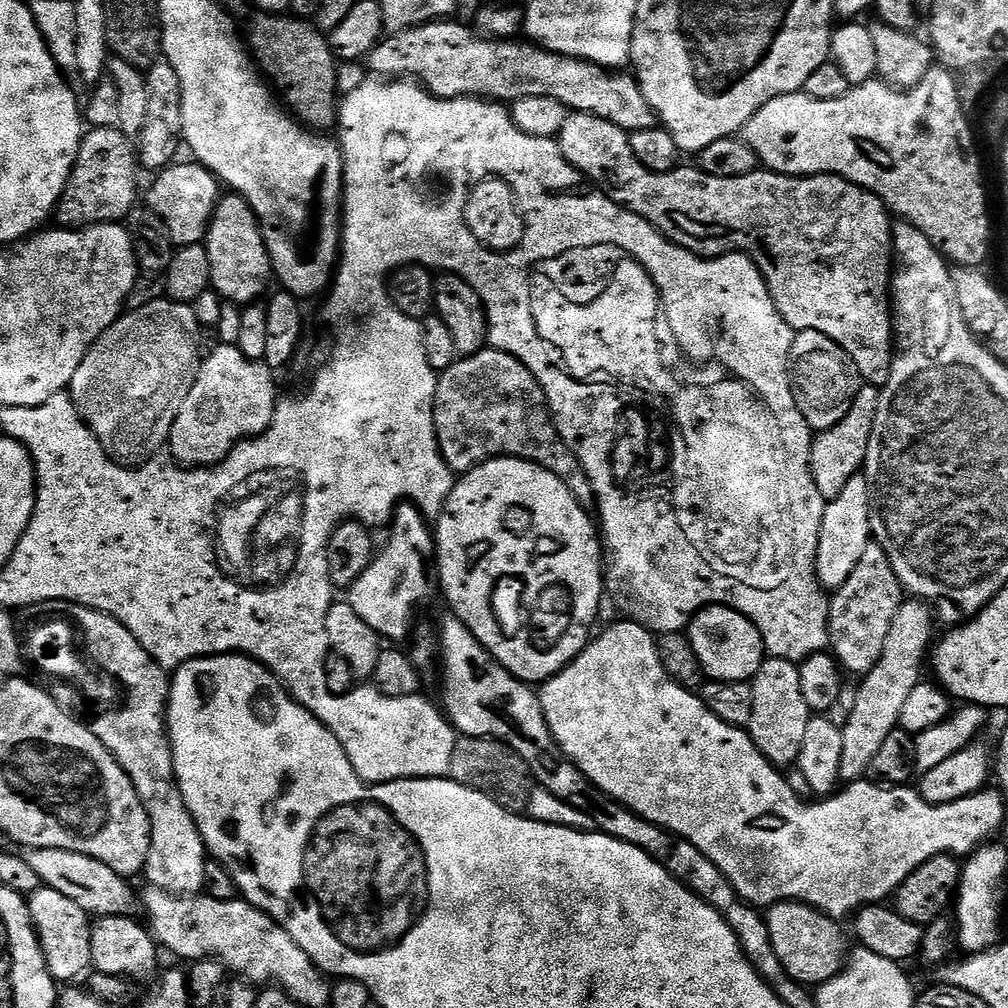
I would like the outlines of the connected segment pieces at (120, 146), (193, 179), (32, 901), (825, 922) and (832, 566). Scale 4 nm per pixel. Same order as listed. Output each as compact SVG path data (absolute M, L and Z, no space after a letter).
M89 127L81 139L64 192L56 203L55 223L65 228L83 228L90 224L123 221L138 204L136 168L138 152L128 134L121 132L119 127Z
M171 163L155 173L156 181L148 188L147 207L152 208L162 222L166 222L173 245L199 244L207 237L208 224L222 195L222 185L201 164Z
M41 886L37 892L27 897L28 912L32 916L32 927L40 938L40 947L44 950L46 966L52 979L57 982L76 982L84 971L92 968L92 926L93 921L88 913L78 906L78 902L70 902L66 894L58 894L58 890Z
M780 900L767 909L766 919L774 954L791 980L805 986L819 986L844 967L844 932L836 925L839 923L825 912L801 904L799 900Z
M857 474L850 477L836 497L824 505L816 551L816 579L820 581L821 588L835 590L842 587L854 566L858 564L862 550L873 539L872 532L874 533L874 525L868 482L863 475Z

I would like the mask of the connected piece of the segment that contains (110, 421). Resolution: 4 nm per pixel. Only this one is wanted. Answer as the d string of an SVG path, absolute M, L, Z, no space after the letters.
M161 298L133 312L125 311L92 343L86 358L82 358L82 366L74 370L70 395L76 411L113 461L125 466L147 464L163 444L165 447L169 443L174 418L178 418L178 410L186 394L190 394L190 386L194 386L200 369L198 346L201 329L192 304Z

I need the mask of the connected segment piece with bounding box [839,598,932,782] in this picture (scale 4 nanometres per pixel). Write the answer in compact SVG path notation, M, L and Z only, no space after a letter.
M916 598L901 603L898 614L894 614L894 622L890 622L890 634L886 634L882 654L868 675L859 681L860 693L852 704L848 721L842 724L841 781L855 782L871 769L874 754L878 754L882 742L886 742L886 734L893 732L900 723L906 698L916 684L921 683L920 667L923 664L925 667L926 653L930 648L928 642L932 638L932 612L927 607L931 608Z

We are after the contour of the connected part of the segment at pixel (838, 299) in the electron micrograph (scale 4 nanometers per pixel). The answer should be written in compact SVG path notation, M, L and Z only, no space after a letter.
M572 112L566 118L566 126L562 126L558 137L558 143L562 154L571 164L580 171L593 185L599 186L608 193L608 197L616 204L621 204L623 208L630 209L634 214L638 214L644 220L649 220L652 225L663 232L668 239L675 244L680 244L688 248L691 252L698 252L701 256L723 256L729 252L739 252L747 254L762 274L766 286L770 290L770 298L774 306L778 306L778 314L782 314L790 327L796 332L814 330L830 337L850 358L856 363L856 371L861 377L864 376L869 385L883 386L888 380L888 375L892 369L894 359L894 333L892 330L892 309L890 307L890 285L892 283L892 270L894 267L894 257L892 254L892 225L894 223L893 213L887 204L872 193L871 188L863 188L857 184L852 184L848 180L843 180L840 176L831 174L817 174L814 176L787 176L781 172L771 170L755 170L743 173L741 176L715 176L709 172L703 172L698 166L683 168L677 166L670 172L651 172L638 158L634 158L634 150L630 150L628 141L629 133L623 128L614 126L606 118L598 118L589 112Z

